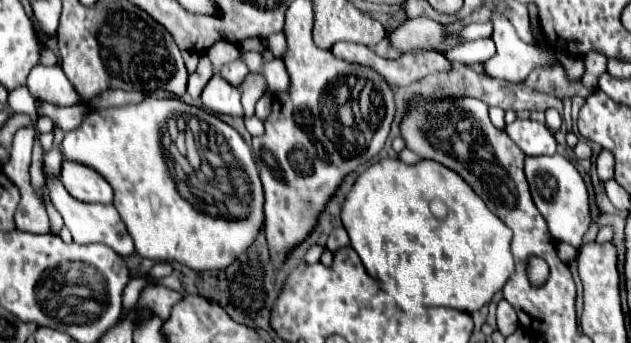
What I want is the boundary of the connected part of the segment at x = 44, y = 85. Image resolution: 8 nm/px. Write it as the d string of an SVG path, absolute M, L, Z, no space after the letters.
M39 65L37 69L33 69L29 73L27 89L33 95L33 99L51 101L55 105L89 105L85 99L79 97L65 73L57 67Z

